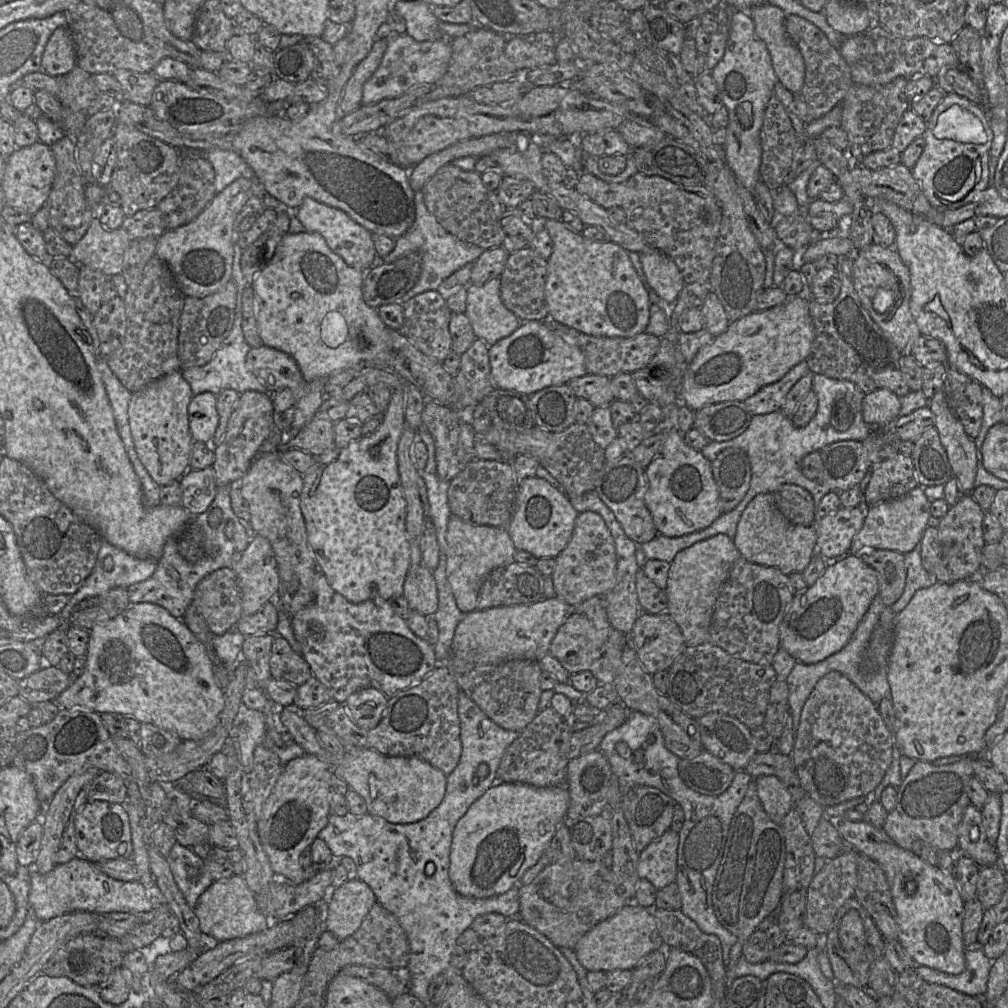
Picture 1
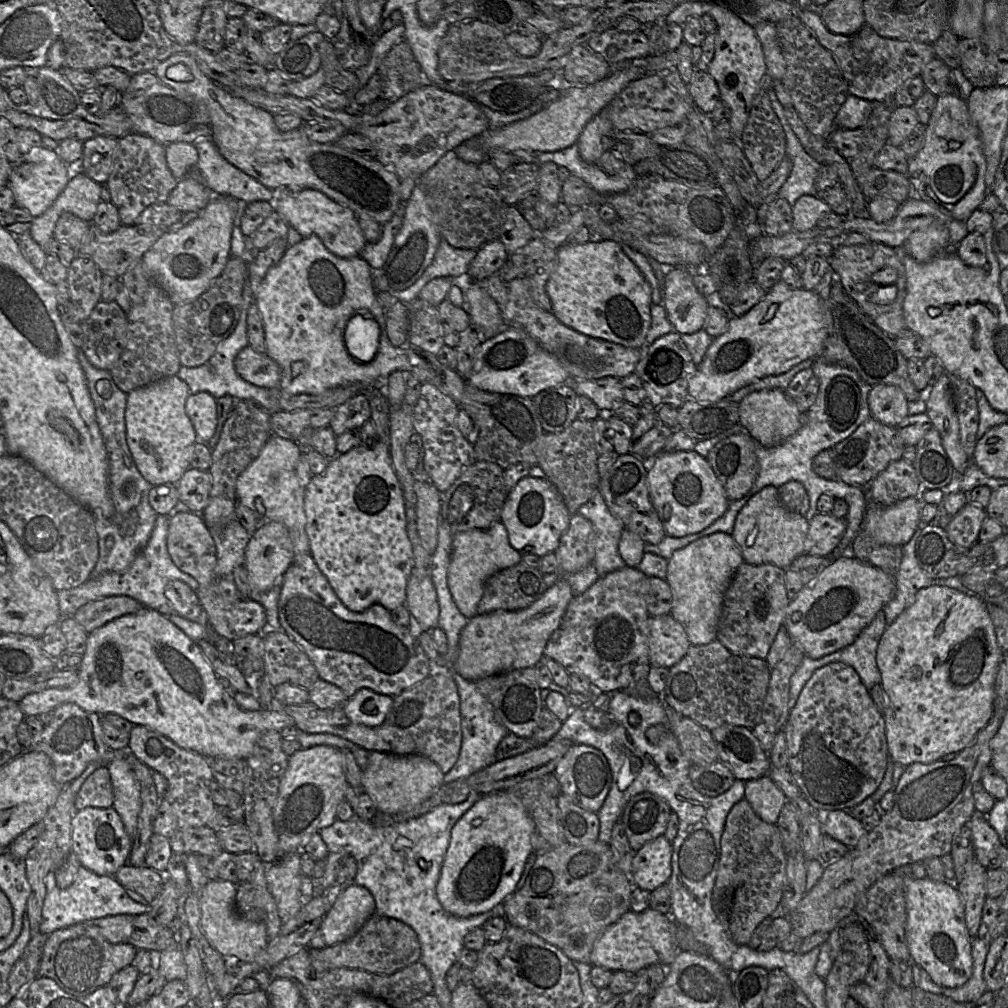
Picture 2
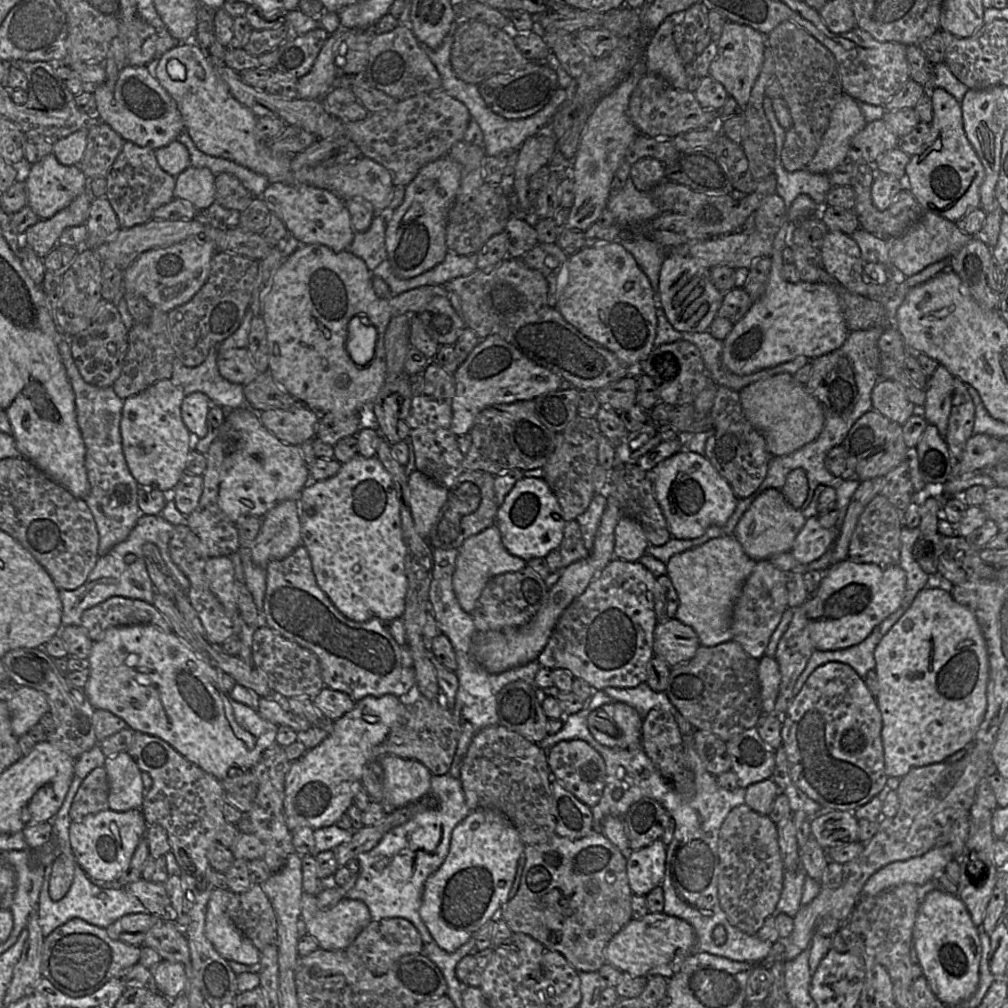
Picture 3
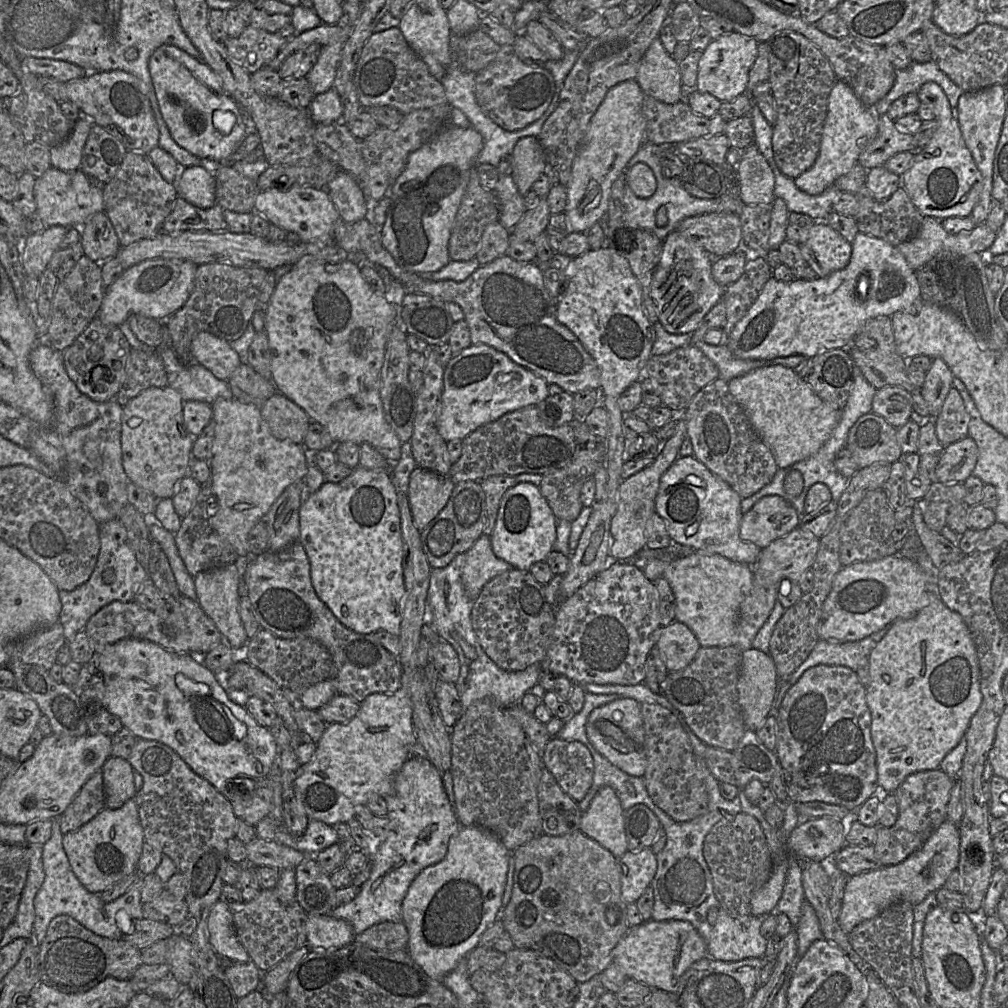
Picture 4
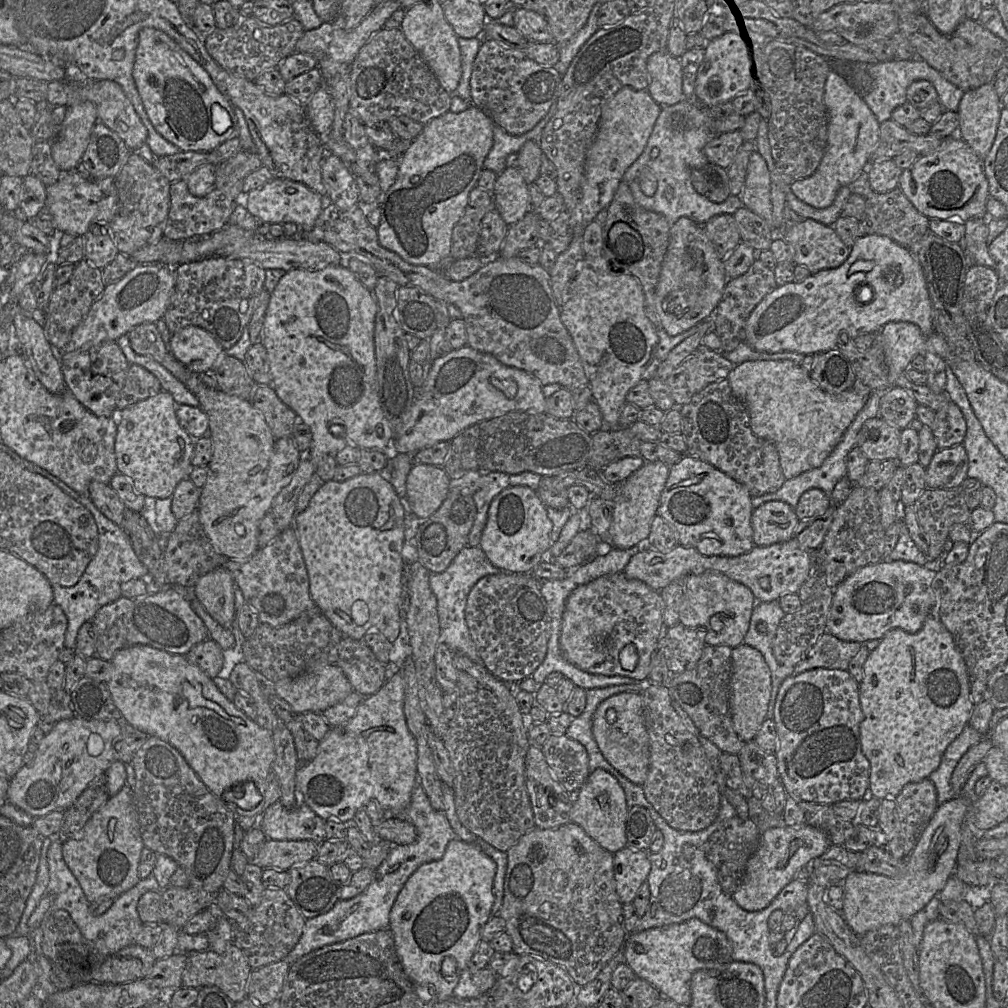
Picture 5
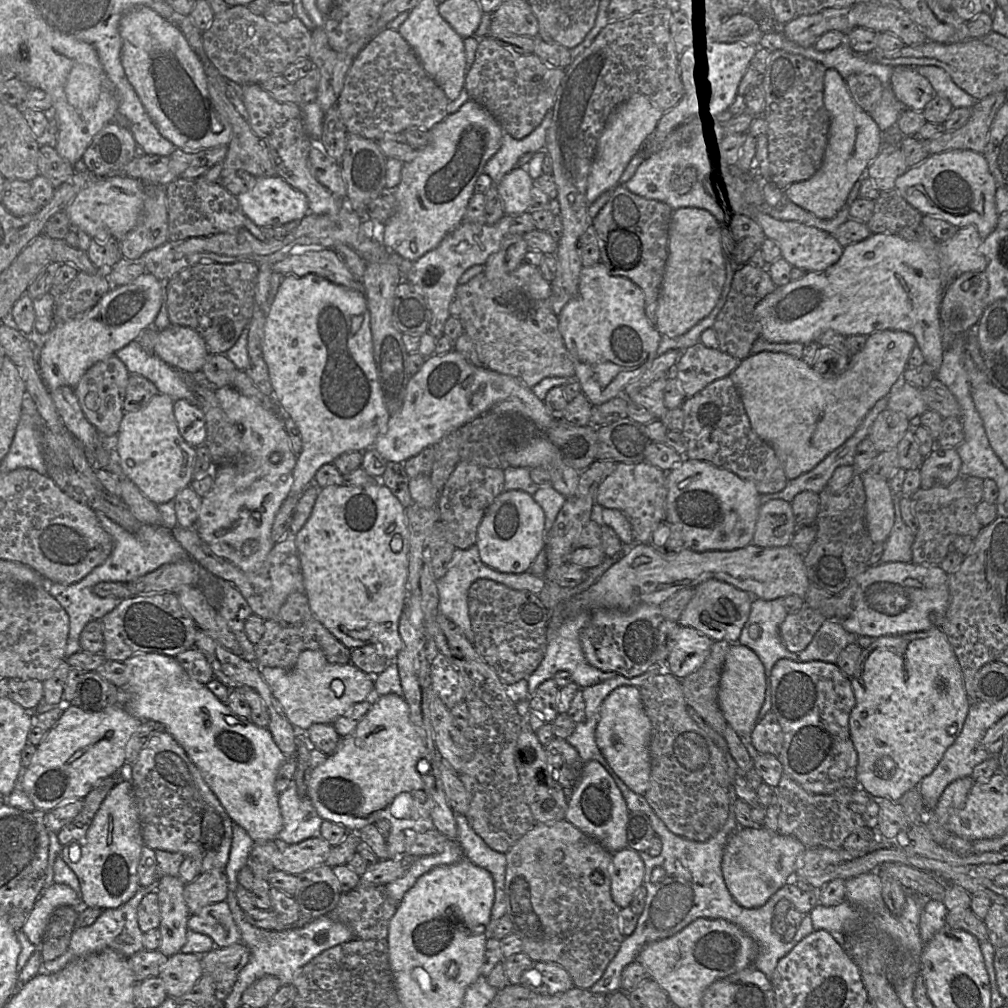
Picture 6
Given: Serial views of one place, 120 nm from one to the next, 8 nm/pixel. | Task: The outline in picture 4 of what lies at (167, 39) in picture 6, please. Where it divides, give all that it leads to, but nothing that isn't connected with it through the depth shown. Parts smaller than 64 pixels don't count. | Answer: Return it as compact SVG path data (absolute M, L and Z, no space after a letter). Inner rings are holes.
M164 44L151 55L148 67L160 112L171 137L180 147L202 160L224 160L237 151L246 133L242 109L223 89L220 79L207 63L174 45ZM216 110L229 110L234 114L235 123L228 133L222 133L215 127L213 113Z

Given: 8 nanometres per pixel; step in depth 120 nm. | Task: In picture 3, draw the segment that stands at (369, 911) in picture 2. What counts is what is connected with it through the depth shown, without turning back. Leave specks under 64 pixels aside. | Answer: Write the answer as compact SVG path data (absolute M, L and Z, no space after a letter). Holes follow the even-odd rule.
M302 892L300 919L304 922L306 934L313 937L318 948L326 951L345 950L371 921L367 905L360 900L342 898L329 910L321 910L316 905L316 897Z

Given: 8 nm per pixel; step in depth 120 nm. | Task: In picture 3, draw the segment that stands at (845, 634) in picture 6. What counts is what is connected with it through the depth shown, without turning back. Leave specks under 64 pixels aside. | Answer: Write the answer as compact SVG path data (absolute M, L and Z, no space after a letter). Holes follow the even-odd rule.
M877 626L872 630L868 637L854 646L839 650L814 650L804 670L797 678L792 690L793 697L799 693L809 675L818 666L828 662L848 664L864 680L867 673L870 670L875 669L874 651L882 637L883 635Z

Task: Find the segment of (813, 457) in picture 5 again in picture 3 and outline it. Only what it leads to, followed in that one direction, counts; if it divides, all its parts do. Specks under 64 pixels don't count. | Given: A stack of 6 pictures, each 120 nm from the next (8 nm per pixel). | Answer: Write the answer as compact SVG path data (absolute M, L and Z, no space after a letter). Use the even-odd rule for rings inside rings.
M780 373L743 387L739 401L745 418L763 436L771 456L785 456L815 440L825 417L821 403L793 375Z

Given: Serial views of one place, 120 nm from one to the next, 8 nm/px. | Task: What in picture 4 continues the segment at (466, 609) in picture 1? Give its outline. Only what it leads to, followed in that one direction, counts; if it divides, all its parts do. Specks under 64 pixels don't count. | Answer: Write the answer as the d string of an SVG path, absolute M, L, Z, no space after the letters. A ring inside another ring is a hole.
M481 535L466 552L462 568L461 579L467 596L474 602L487 582L512 568L494 554L490 535Z

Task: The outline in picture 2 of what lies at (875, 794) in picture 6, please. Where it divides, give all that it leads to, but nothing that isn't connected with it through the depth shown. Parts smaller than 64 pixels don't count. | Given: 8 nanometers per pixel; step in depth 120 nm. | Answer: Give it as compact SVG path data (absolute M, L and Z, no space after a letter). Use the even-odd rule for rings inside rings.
M931 585L918 590L914 603L904 610L889 624L877 648L876 662L881 673L881 685L888 698L888 706L882 712L885 720L885 732L889 758L895 764L907 767L913 763L930 764L949 753L958 753L969 747L978 732L990 721L994 713L995 680L1002 659L1001 649L997 643L996 634L986 603L975 594L962 593L946 586Z

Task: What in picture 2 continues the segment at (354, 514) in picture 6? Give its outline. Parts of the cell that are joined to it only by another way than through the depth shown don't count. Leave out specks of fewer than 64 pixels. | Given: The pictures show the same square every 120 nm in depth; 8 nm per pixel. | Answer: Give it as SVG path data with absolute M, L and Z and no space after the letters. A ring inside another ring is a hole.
M378 440L371 447L361 443L330 459L326 470L310 479L305 490L304 510L310 554L349 610L363 612L374 604L380 604L392 611L406 605L407 583L414 567L414 556L407 533L405 498L387 443Z

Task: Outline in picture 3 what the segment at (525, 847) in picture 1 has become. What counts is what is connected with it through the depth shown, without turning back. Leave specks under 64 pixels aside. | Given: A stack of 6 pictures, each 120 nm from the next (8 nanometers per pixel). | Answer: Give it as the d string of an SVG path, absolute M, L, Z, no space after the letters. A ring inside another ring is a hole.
M476 809L453 829L448 854L424 884L420 917L437 945L448 953L468 942L509 900L525 844L511 821L493 809Z

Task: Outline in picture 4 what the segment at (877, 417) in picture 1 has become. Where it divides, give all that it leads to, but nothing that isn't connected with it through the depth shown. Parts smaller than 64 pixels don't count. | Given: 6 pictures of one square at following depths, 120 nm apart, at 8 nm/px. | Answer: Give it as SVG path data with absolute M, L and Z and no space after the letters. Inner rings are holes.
M900 386L877 389L872 400L872 412L884 418L890 425L900 428L910 420L912 394Z

